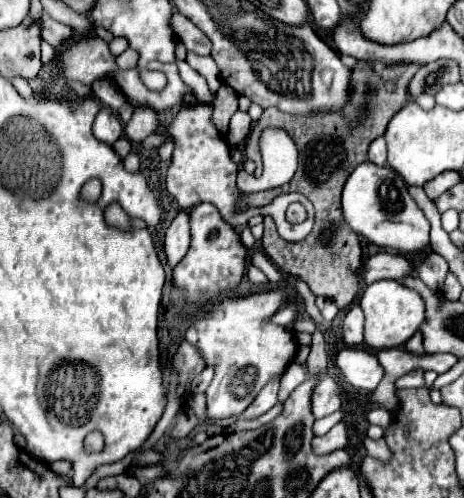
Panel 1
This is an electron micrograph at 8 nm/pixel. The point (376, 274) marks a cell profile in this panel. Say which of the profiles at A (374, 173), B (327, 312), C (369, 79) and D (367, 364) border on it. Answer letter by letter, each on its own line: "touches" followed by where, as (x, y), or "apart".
A: touches (398, 252)
B: apart
C: touches (360, 272)
D: apart

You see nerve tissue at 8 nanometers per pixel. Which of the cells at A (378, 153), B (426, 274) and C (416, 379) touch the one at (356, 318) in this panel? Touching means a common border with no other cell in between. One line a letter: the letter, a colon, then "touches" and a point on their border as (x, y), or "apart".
A: apart
B: apart
C: apart

